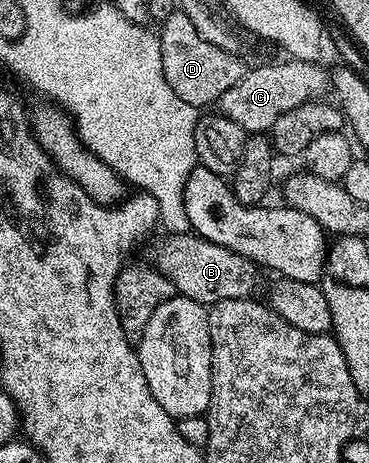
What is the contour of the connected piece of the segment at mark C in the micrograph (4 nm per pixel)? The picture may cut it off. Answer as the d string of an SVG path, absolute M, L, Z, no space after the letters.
M284 60L282 64L264 64L245 71L242 80L228 88L216 103L217 111L237 123L247 134L271 131L274 121L300 104L321 99L330 88L330 76L319 63Z

